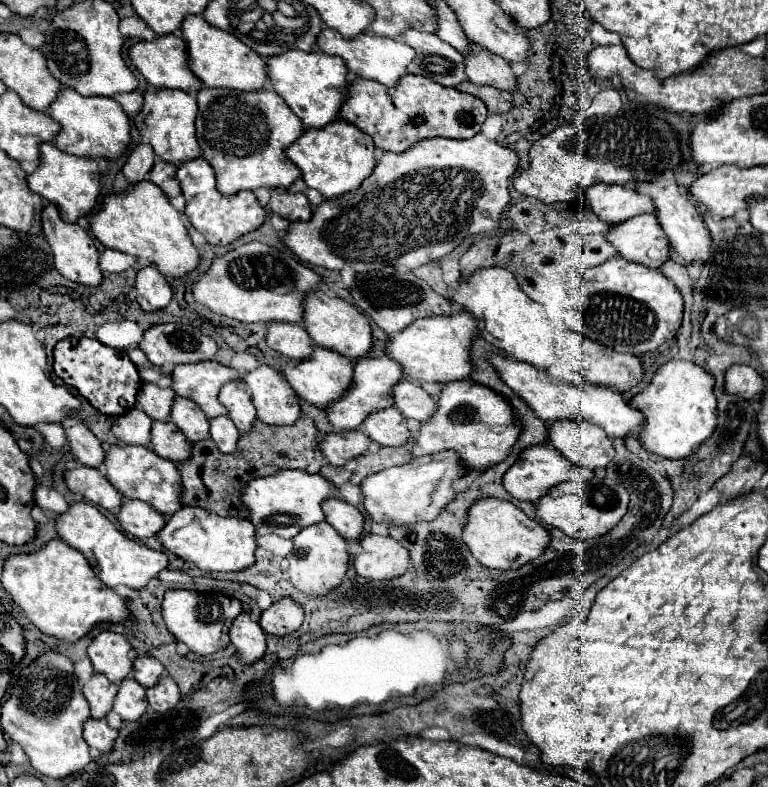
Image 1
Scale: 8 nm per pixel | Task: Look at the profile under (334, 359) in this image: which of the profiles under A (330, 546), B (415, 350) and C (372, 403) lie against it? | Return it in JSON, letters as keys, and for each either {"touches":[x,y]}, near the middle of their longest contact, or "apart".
{"A":"apart","B":"apart","C":{"touches":[346,388]}}

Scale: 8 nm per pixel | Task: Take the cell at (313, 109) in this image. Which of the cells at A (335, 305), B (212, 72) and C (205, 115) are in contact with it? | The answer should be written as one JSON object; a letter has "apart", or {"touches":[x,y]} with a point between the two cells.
{"A":"apart","B":{"touches":[266,71]},"C":{"touches":[287,105]}}

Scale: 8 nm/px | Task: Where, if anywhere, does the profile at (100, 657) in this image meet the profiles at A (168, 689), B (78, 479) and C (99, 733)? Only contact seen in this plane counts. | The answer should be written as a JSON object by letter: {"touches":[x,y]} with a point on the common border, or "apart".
{"A":"apart","B":"apart","C":"apart"}

